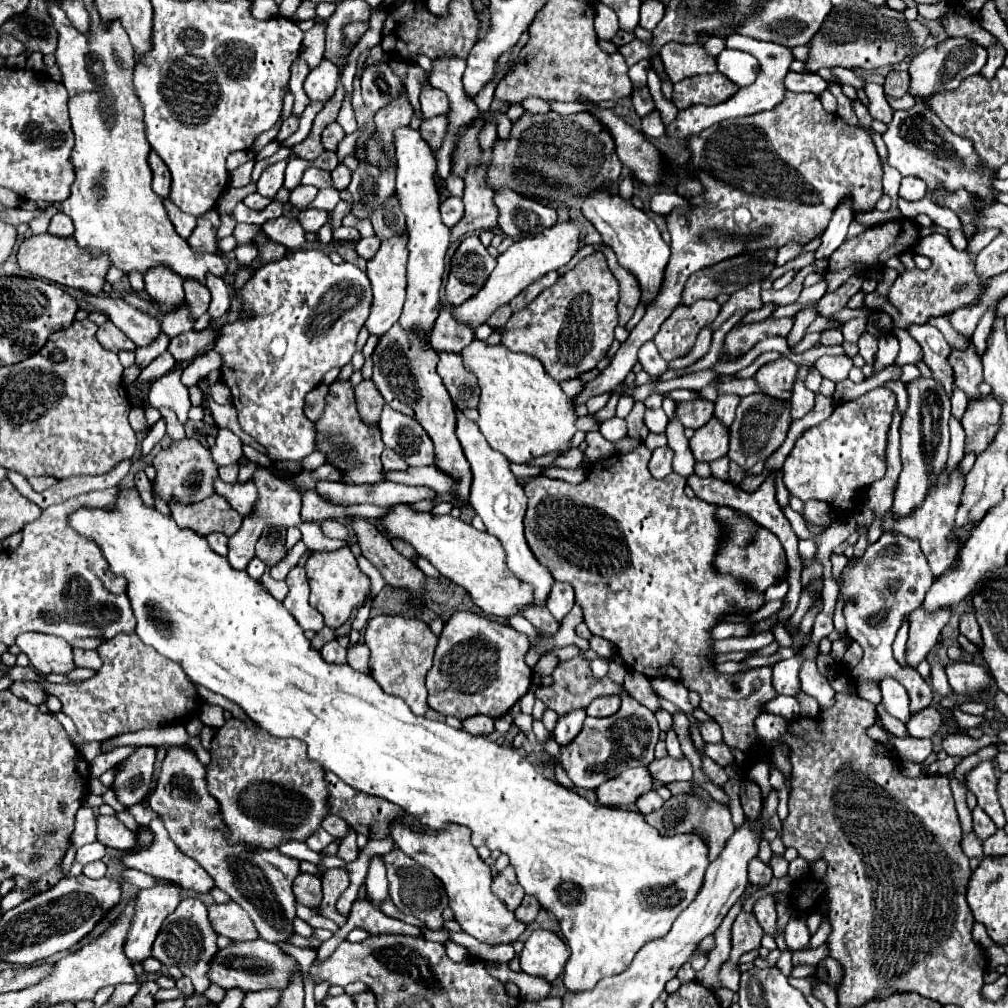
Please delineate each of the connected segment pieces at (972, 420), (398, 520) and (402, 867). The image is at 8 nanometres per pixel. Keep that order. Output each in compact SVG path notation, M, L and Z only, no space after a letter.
M993 399L971 401L961 423L965 429L965 453L979 455L1001 429L1001 405Z
M393 505L391 513L381 519L389 535L405 539L425 557L443 577L463 585L471 601L487 615L509 619L519 615L523 607L533 605L533 587L519 581L505 565L505 549L501 541L489 533L477 531L473 525L453 519L451 515L435 517L431 513L415 513L409 505Z
M399 849L381 855L381 861L385 861L385 869L389 877L389 897L395 903L395 907L407 915L415 915L423 919L429 929L441 929L443 927L441 913L447 907L447 897L441 881L429 869L417 865L411 857L401 853Z

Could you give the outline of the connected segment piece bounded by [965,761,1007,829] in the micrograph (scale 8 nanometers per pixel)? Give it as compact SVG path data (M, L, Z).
M983 761L973 767L967 775L967 789L977 797L977 805L993 819L993 823L1001 829L1007 821L997 797L997 775L991 761Z

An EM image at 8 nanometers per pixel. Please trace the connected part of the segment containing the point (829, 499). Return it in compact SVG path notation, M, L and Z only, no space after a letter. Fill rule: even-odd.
M877 387L865 395L837 403L833 413L819 425L805 431L783 465L783 483L793 497L801 501L819 499L825 501L837 519L851 515L861 503L863 491L877 479L883 479L887 471L885 447L891 417L895 413L895 397L889 397L889 389Z

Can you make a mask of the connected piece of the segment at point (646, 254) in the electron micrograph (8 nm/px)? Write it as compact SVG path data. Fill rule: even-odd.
M597 191L597 193L587 195L583 199L581 213L599 231L599 235L603 237L603 243L615 251L619 263L637 277L643 295L649 301L653 301L659 291L661 277L663 277L663 271L669 261L669 245L661 239L657 225L643 211L633 207L633 203L629 199L611 195L607 191Z

